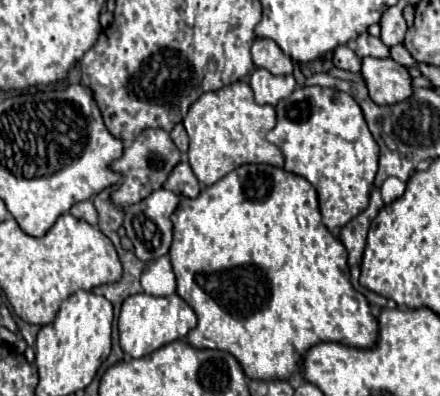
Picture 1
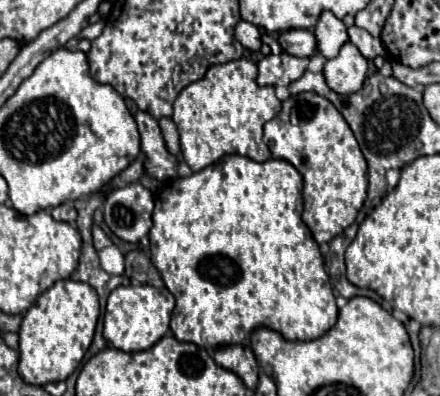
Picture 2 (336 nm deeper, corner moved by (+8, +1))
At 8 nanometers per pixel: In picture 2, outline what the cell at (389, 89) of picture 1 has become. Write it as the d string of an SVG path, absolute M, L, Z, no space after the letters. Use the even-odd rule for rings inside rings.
M350 41L342 45L340 53L334 59L328 59L324 63L324 79L328 87L342 95L358 91L366 79L366 73L368 61Z

